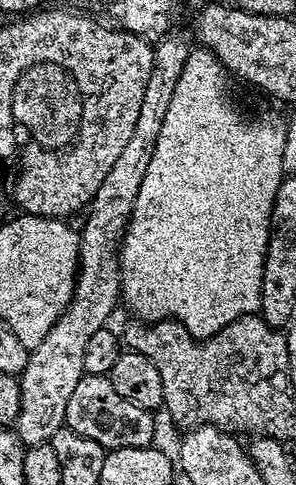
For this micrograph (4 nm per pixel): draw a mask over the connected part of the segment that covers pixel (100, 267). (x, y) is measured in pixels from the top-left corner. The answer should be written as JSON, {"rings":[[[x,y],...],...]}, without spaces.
{"rings":[[[171,32],[154,46],[152,76],[148,76],[148,88],[144,88],[144,100],[140,100],[140,116],[136,120],[136,129],[128,145],[120,152],[112,172],[104,176],[104,184],[90,199],[85,211],[86,223],[80,226],[80,256],[78,257],[78,279],[74,281],[74,295],[68,308],[58,318],[39,346],[30,350],[30,359],[20,376],[22,392],[20,394],[20,412],[16,423],[16,433],[22,445],[29,448],[49,442],[56,432],[66,424],[68,400],[80,384],[84,368],[84,351],[88,340],[95,332],[107,329],[114,309],[120,306],[122,293],[122,263],[120,251],[122,238],[126,234],[126,225],[136,204],[140,186],[144,184],[144,174],[148,164],[152,164],[152,152],[156,152],[156,140],[160,140],[160,128],[164,128],[164,116],[168,116],[168,107],[172,105],[172,95],[176,92],[176,80],[188,60],[192,49],[189,33]]]}

